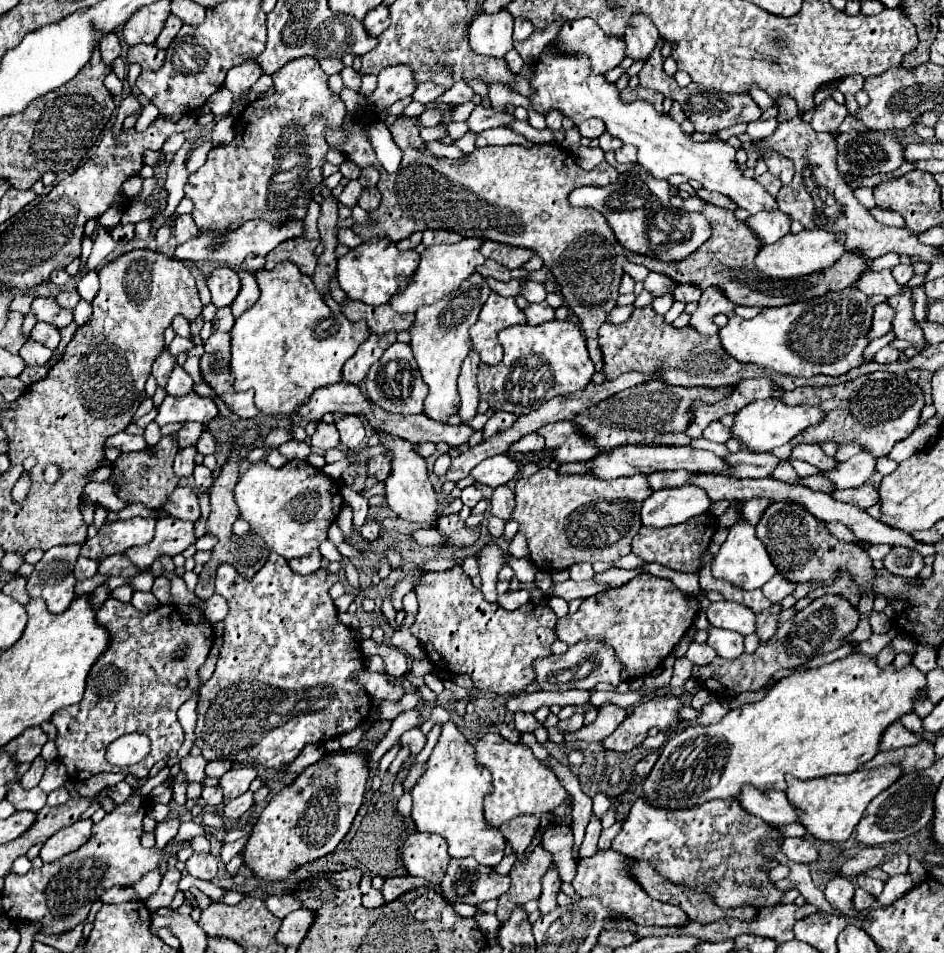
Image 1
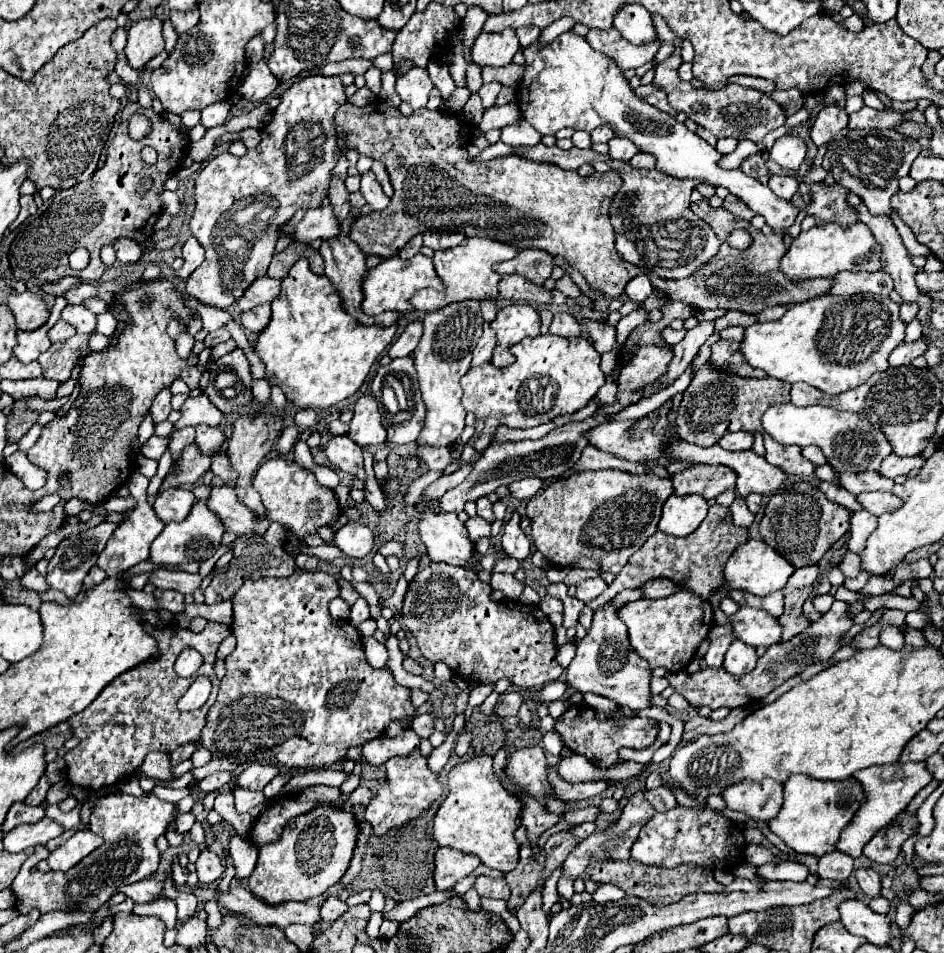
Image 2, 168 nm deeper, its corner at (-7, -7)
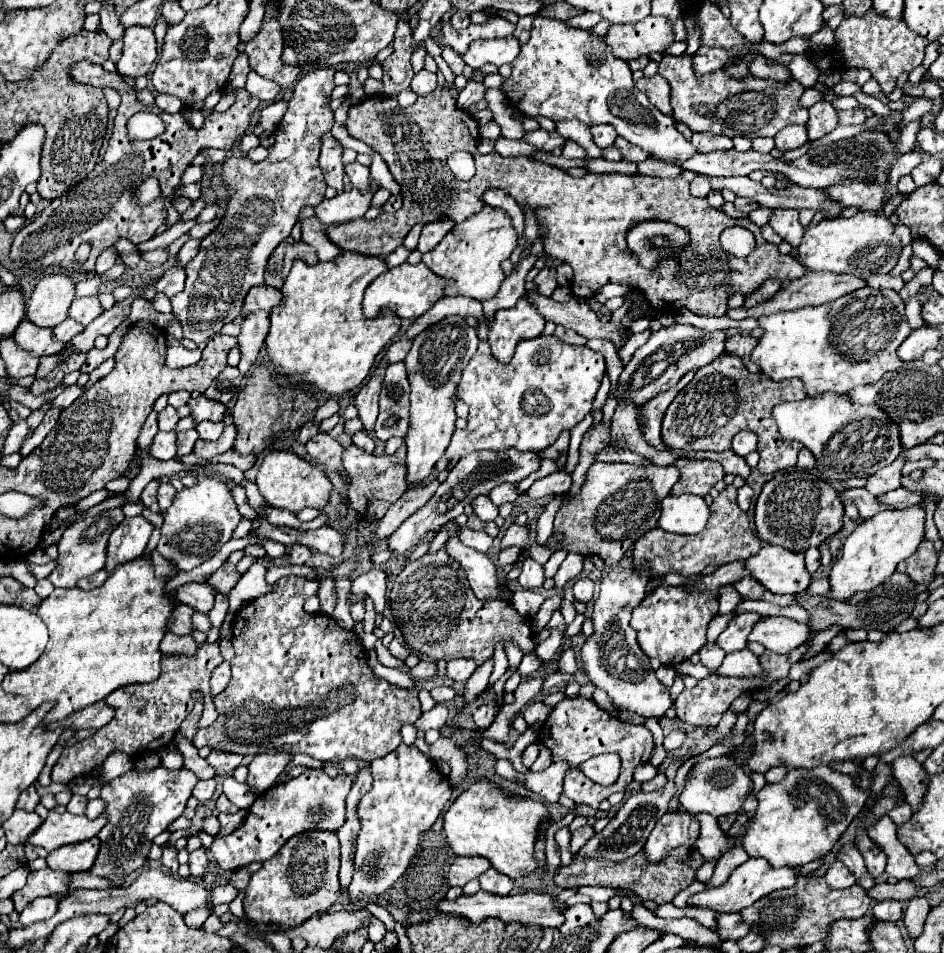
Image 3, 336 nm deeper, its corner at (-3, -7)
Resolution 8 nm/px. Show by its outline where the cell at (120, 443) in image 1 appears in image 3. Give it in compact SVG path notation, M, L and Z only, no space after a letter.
M159 432L155 436L155 444L151 446L151 456L157 460L171 460L177 454L177 434L175 432Z

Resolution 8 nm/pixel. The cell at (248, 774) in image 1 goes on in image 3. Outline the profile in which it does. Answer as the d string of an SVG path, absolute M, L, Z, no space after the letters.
M269 752L269 754L255 756L249 764L247 784L257 786L259 792L273 788L277 784L277 776L285 770L289 762L291 762L291 756L287 752Z

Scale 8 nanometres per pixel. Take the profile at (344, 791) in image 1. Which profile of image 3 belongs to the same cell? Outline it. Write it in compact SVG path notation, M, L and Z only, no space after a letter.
M303 832L303 836L293 836L251 876L243 898L245 920L253 924L255 932L265 934L295 928L311 916L327 912L341 894L337 872L339 840L333 832Z

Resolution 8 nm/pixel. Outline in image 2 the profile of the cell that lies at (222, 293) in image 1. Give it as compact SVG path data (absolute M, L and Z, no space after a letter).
M257 278L241 296L241 300L237 300L237 306L241 310L251 310L263 302L271 302L277 294L279 294L279 280L273 278Z

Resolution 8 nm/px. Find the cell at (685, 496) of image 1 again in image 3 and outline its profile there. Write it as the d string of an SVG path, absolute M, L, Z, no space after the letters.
M681 494L663 500L659 528L673 534L697 534L709 520L709 506L701 496Z

